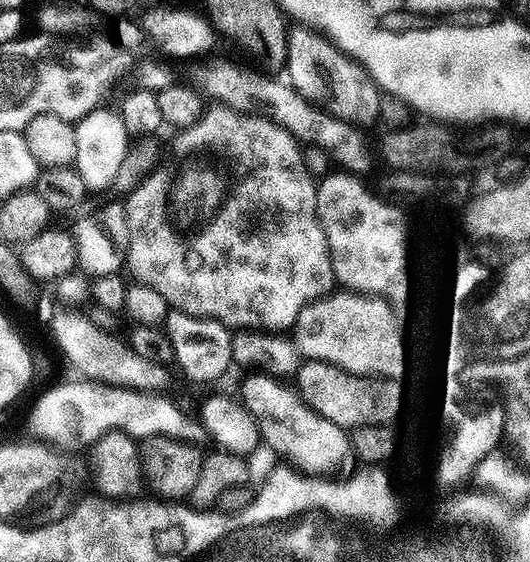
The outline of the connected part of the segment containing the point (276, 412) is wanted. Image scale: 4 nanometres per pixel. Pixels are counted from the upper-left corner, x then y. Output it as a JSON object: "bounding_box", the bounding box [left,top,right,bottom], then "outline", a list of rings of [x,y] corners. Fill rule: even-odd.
{"bounding_box":[248,373,349,477],"outline":[[[252,373],[248,377],[252,383],[256,383],[256,391],[264,395],[264,399],[256,399],[260,407],[252,407],[250,410],[260,428],[260,434],[278,454],[285,455],[289,459],[285,460],[293,468],[304,473],[319,473],[321,476],[328,477],[333,474],[331,471],[338,470],[347,459],[349,461],[349,440],[344,437],[332,440],[334,428],[330,421],[321,419],[305,404],[303,407],[296,407],[296,403],[292,403],[292,396],[296,392],[288,395],[291,386],[285,385],[279,378],[263,373]],[[276,399],[284,399],[284,407],[280,407]],[[288,403],[292,403],[292,407],[288,407]]]}

